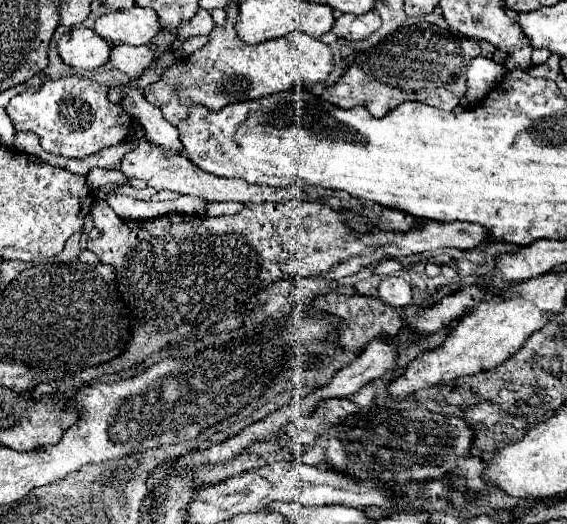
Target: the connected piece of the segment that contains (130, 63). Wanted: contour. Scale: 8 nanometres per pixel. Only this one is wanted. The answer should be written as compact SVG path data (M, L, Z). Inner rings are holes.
M118 45L112 48L110 62L128 76L140 76L155 61L157 52L149 45Z

